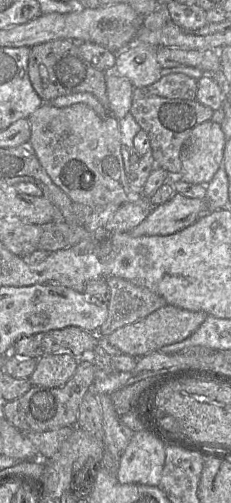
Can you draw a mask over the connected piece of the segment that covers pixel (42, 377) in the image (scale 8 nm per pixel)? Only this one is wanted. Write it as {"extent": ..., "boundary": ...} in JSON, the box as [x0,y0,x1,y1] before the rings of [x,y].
{"extent":[30,352,78,387],"boundary":[[[69,352],[45,355],[37,360],[30,382],[32,386],[62,387],[73,377],[77,366],[78,358]]]}

